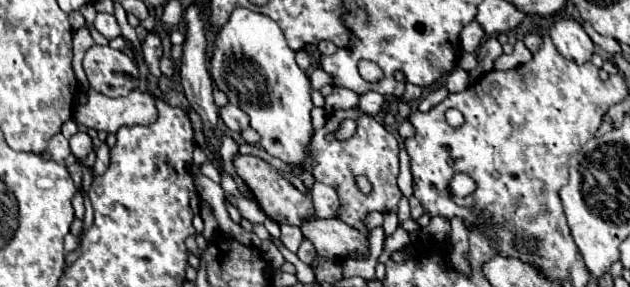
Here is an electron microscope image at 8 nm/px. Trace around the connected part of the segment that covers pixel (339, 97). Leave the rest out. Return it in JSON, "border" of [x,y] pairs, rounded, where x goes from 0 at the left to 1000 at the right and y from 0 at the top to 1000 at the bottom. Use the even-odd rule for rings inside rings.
{"border":[[[532,307],[519,341],[516,341],[516,383],[519,390],[535,390],[535,383],[554,383],[570,362],[570,334],[560,314],[551,307]]]}

